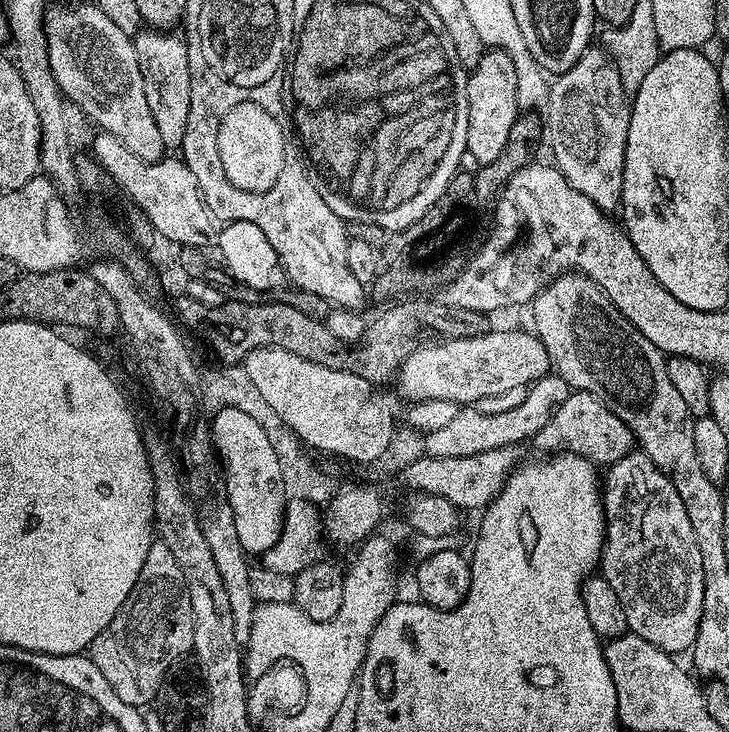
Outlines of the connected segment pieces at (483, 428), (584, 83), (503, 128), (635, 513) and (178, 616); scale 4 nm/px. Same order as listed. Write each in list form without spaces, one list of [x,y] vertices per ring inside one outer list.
[[[549,374],[536,380],[523,393],[524,396],[513,408],[504,408],[501,412],[479,412],[479,407],[464,406],[459,410],[457,405],[451,404],[448,400],[417,400],[411,405],[408,412],[408,424],[416,432],[432,432],[424,440],[423,451],[429,456],[465,456],[466,454],[482,454],[486,450],[498,450],[499,448],[510,448],[520,446],[531,441],[533,436],[550,422],[554,410],[566,402],[570,389],[568,383],[560,376]]]
[[[589,46],[582,58],[570,66],[570,70],[559,73],[551,81],[548,89],[548,124],[546,120],[546,144],[552,147],[551,159],[560,173],[574,186],[574,190],[582,190],[590,202],[598,205],[603,212],[615,213],[621,207],[620,195],[622,194],[622,178],[624,177],[624,151],[626,150],[626,138],[630,126],[629,93],[624,91],[622,78],[614,66],[611,56],[603,47]]]
[[[485,51],[475,68],[468,72],[468,125],[466,126],[466,146],[479,165],[494,162],[506,146],[510,126],[518,119],[516,103],[516,71],[514,62],[505,52]]]
[[[634,450],[607,469],[608,477],[602,480],[604,501],[604,549],[598,565],[599,575],[610,582],[614,594],[626,610],[626,622],[631,635],[646,638],[650,646],[658,646],[664,652],[687,653],[696,640],[698,626],[702,618],[702,598],[704,597],[704,571],[702,554],[686,515],[686,506],[674,490],[674,482],[646,453]]]
[[[153,539],[146,562],[142,562],[138,582],[134,582],[134,590],[130,590],[126,602],[122,602],[118,614],[110,618],[106,630],[92,640],[90,659],[98,670],[102,670],[102,678],[114,686],[114,694],[118,694],[122,702],[145,706],[157,699],[164,675],[177,663],[175,660],[192,652],[193,638],[194,614],[190,610],[190,594],[186,590],[186,578],[182,578],[182,569],[178,567],[178,558],[170,554],[170,549],[161,540]]]

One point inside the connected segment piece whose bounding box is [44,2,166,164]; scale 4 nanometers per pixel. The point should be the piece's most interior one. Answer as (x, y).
(95, 64)

